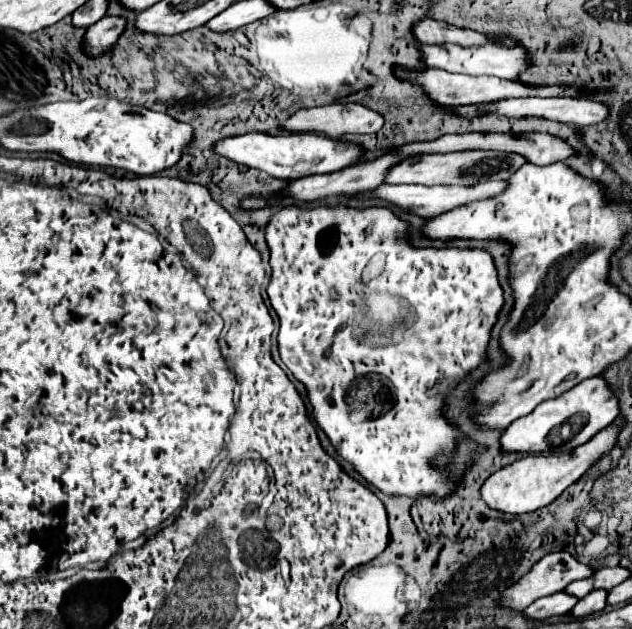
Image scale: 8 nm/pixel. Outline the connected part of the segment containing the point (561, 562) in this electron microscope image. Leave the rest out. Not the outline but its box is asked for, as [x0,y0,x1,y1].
[499,551,593,613]

